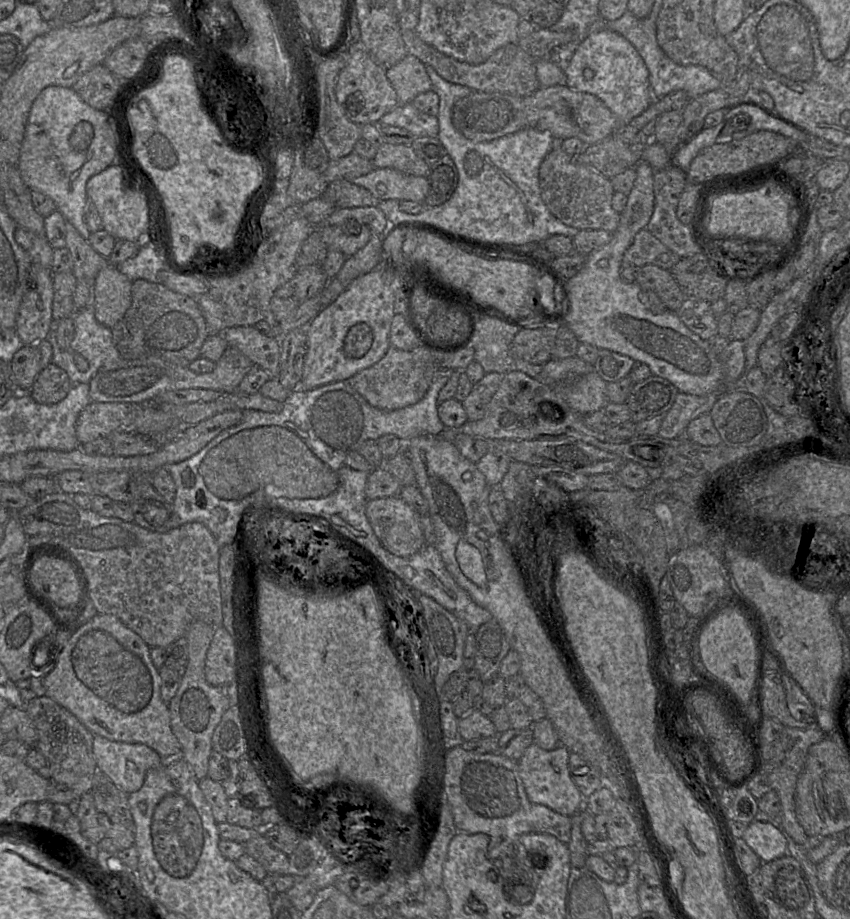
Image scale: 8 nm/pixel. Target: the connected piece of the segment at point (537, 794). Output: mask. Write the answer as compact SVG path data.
M531 744L517 762L519 776L528 800L566 817L580 813L585 801L570 777L569 753L562 745L553 750L543 750Z

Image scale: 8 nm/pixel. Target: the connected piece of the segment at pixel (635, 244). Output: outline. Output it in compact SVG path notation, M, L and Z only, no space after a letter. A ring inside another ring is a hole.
M646 228L640 230L623 255L623 265L640 268L655 265L670 270L681 258L654 237Z

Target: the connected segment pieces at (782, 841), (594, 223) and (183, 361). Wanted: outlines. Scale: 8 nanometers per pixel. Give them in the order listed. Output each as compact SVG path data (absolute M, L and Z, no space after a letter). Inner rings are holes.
M753 820L747 825L742 839L762 862L770 862L787 853L787 840L773 824Z
M560 142L543 159L539 168L541 197L550 212L561 222L579 230L605 230L613 233L619 224L620 214L612 208L614 189L610 179L591 166L576 162L565 153Z
M144 279L133 281L131 294L131 306L124 317L111 328L114 344L122 358L135 360L140 357L157 356L171 363L188 367L192 361L201 357L201 348L210 332L197 299L170 290L162 283Z

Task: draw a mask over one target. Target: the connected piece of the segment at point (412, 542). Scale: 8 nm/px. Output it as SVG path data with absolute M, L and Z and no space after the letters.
M398 496L368 501L367 518L382 545L399 557L410 557L425 545L420 515Z

